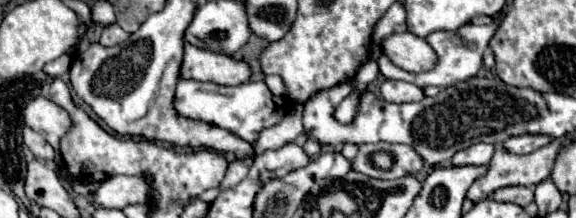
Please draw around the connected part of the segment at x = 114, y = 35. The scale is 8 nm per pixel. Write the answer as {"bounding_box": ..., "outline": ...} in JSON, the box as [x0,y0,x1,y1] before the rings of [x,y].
{"bounding_box":[100,24,128,46],"outline":[[[110,24],[104,28],[104,32],[100,36],[100,44],[102,46],[116,46],[116,44],[124,42],[124,38],[128,38],[128,32],[124,32],[118,24]]]}

